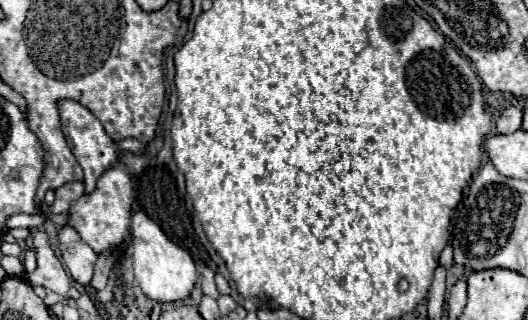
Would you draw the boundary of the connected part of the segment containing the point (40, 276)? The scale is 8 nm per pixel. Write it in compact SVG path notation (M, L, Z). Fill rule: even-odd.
M37 231L34 236L34 247L38 268L32 274L26 274L36 286L44 286L54 290L60 296L66 296L70 300L80 298L80 292L74 288L72 278L66 274L64 266L60 264L56 253L54 252L48 236L43 231Z

